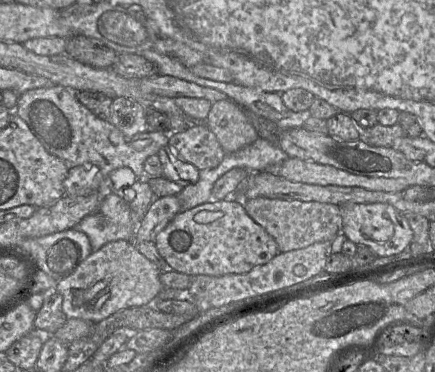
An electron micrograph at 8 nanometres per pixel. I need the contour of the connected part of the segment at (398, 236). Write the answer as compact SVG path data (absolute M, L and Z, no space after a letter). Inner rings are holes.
M350 203L340 206L341 228L347 239L356 245L368 246L376 256L388 257L401 253L413 239L413 231L405 215L387 203Z

